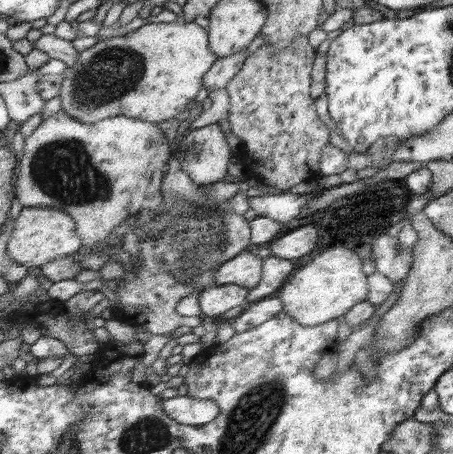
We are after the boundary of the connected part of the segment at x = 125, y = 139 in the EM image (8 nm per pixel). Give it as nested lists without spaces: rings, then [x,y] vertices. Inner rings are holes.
[[[64,110],[43,119],[25,139],[24,155],[18,167],[17,197],[23,207],[54,207],[77,221],[77,233],[84,238],[86,248],[94,248],[110,237],[117,225],[140,209],[156,210],[164,198],[160,181],[168,163],[171,146],[153,122],[125,116],[112,117],[86,125],[69,117]]]

